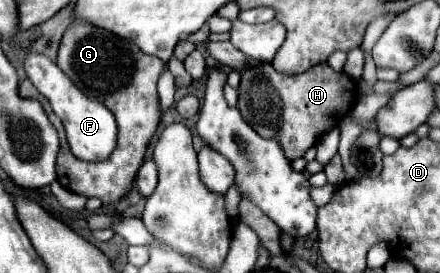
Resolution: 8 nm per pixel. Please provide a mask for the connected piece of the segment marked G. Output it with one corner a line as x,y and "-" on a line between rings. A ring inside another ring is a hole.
75,22
61,40
57,66
89,96
101,100
117,120
117,148
111,152
111,156
103,162
83,162
75,158
69,150
63,124
59,120
53,120
53,110
49,106
49,100
43,98
39,92
35,92
35,86
29,78
25,78
19,84
21,96
37,98
41,100
51,124
59,132
61,150
57,156
57,178
63,188
85,194
85,196
97,196
103,200
103,204
119,200
123,194
131,190
131,184
137,176
139,166
143,164
145,150
157,130
159,124
159,96
157,96
157,80
165,70
165,62
155,56
141,54
137,46
131,46
131,42
125,42
123,38
117,38
115,34
109,34
105,30
97,30
85,22

